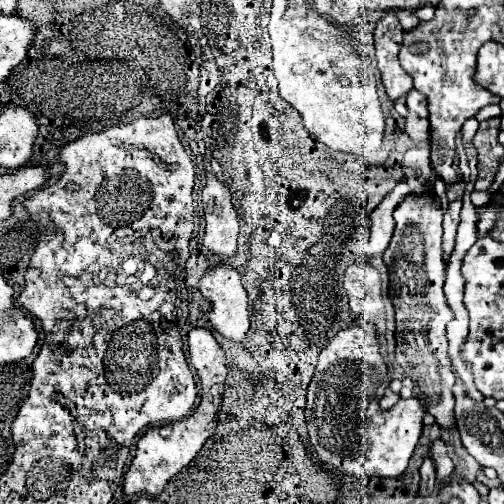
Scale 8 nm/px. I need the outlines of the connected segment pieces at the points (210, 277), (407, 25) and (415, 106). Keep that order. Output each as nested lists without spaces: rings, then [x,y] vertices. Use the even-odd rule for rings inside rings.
[[[216,264],[214,268],[208,268],[204,272],[204,276],[198,282],[198,288],[200,288],[202,296],[212,304],[212,308],[208,312],[208,318],[212,322],[214,330],[218,330],[228,340],[242,342],[248,328],[250,328],[250,314],[248,314],[246,290],[240,282],[240,274],[230,264]]]
[[[398,12],[396,14],[398,16],[398,20],[400,20],[400,24],[402,24],[402,28],[404,30],[410,30],[410,28],[416,28],[416,24],[420,24],[420,20],[418,20],[418,16],[414,14],[414,12]]]
[[[410,90],[410,92],[406,94],[406,106],[408,106],[408,110],[410,110],[410,112],[418,114],[420,118],[428,118],[428,110],[426,110],[426,98],[424,98],[420,92]]]

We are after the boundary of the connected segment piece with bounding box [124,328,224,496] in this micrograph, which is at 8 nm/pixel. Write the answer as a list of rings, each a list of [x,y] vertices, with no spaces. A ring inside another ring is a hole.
[[[192,328],[188,332],[188,350],[190,350],[190,362],[196,368],[196,374],[202,384],[200,404],[188,418],[174,422],[172,432],[168,436],[160,436],[158,428],[150,428],[138,440],[136,454],[124,476],[124,492],[128,496],[142,492],[148,496],[158,496],[168,484],[168,480],[196,458],[196,454],[200,452],[200,448],[216,428],[216,416],[222,408],[222,394],[224,394],[224,350],[220,348],[212,332],[206,328]]]

